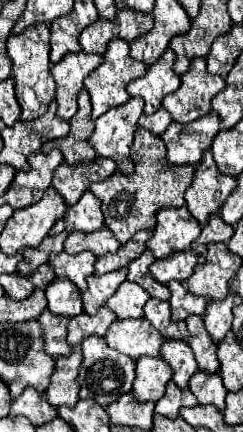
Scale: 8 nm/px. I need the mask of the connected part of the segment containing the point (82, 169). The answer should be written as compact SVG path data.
M97 157L91 163L79 163L79 165L67 165L61 163L53 171L53 187L63 195L67 205L73 205L79 201L79 197L89 189L93 181L103 181L115 173L117 165L113 159Z

